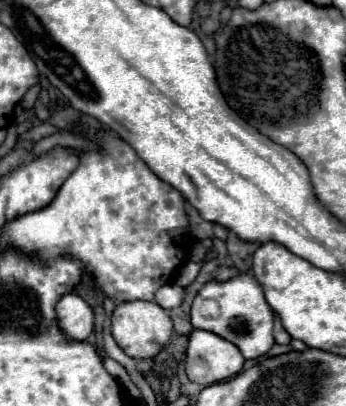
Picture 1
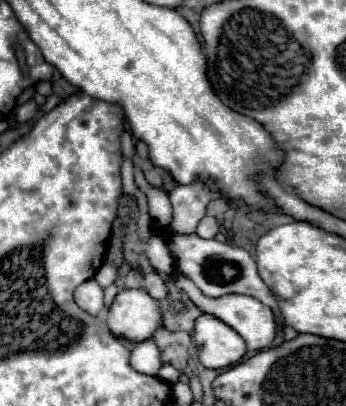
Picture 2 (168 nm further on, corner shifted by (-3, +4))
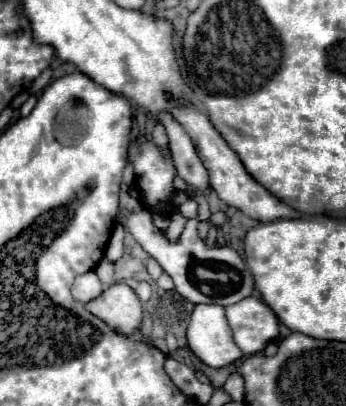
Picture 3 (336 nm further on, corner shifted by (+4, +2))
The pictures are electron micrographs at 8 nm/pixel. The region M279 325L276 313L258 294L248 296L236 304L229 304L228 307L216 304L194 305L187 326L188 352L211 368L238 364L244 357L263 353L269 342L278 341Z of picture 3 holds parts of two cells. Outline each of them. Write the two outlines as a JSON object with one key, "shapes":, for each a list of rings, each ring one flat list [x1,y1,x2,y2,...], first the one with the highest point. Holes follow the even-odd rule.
{"shapes":[[[258,294,229,304,225,316,244,357,263,353,269,342,278,341,279,320]],[[216,304,194,305,186,337,188,352,211,368,238,364,244,358,233,340,225,307]]]}

